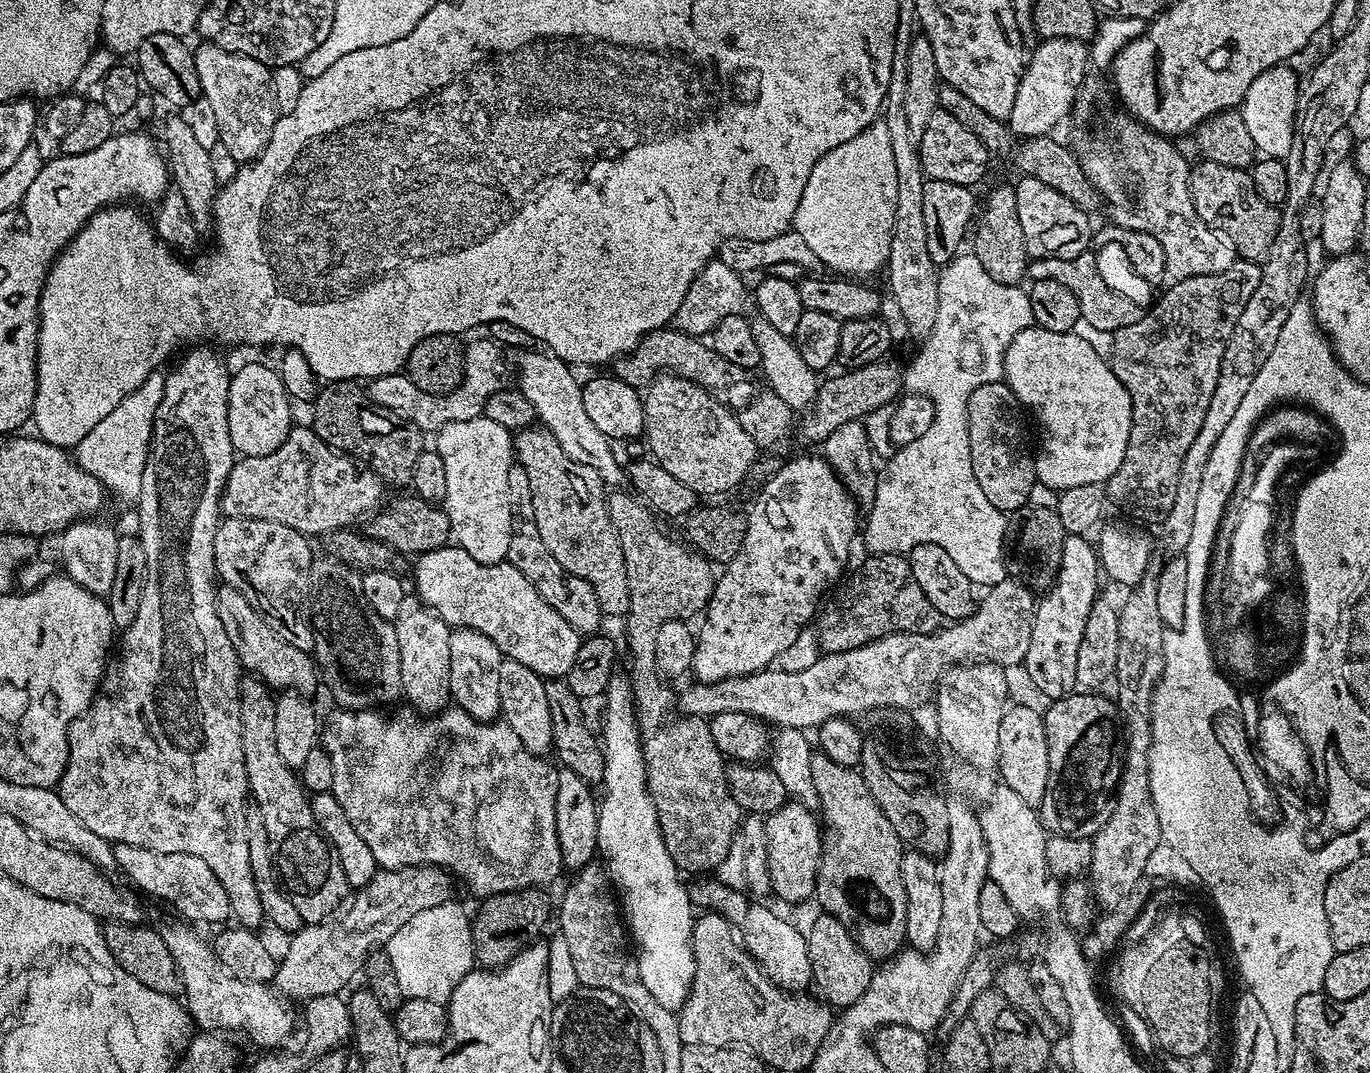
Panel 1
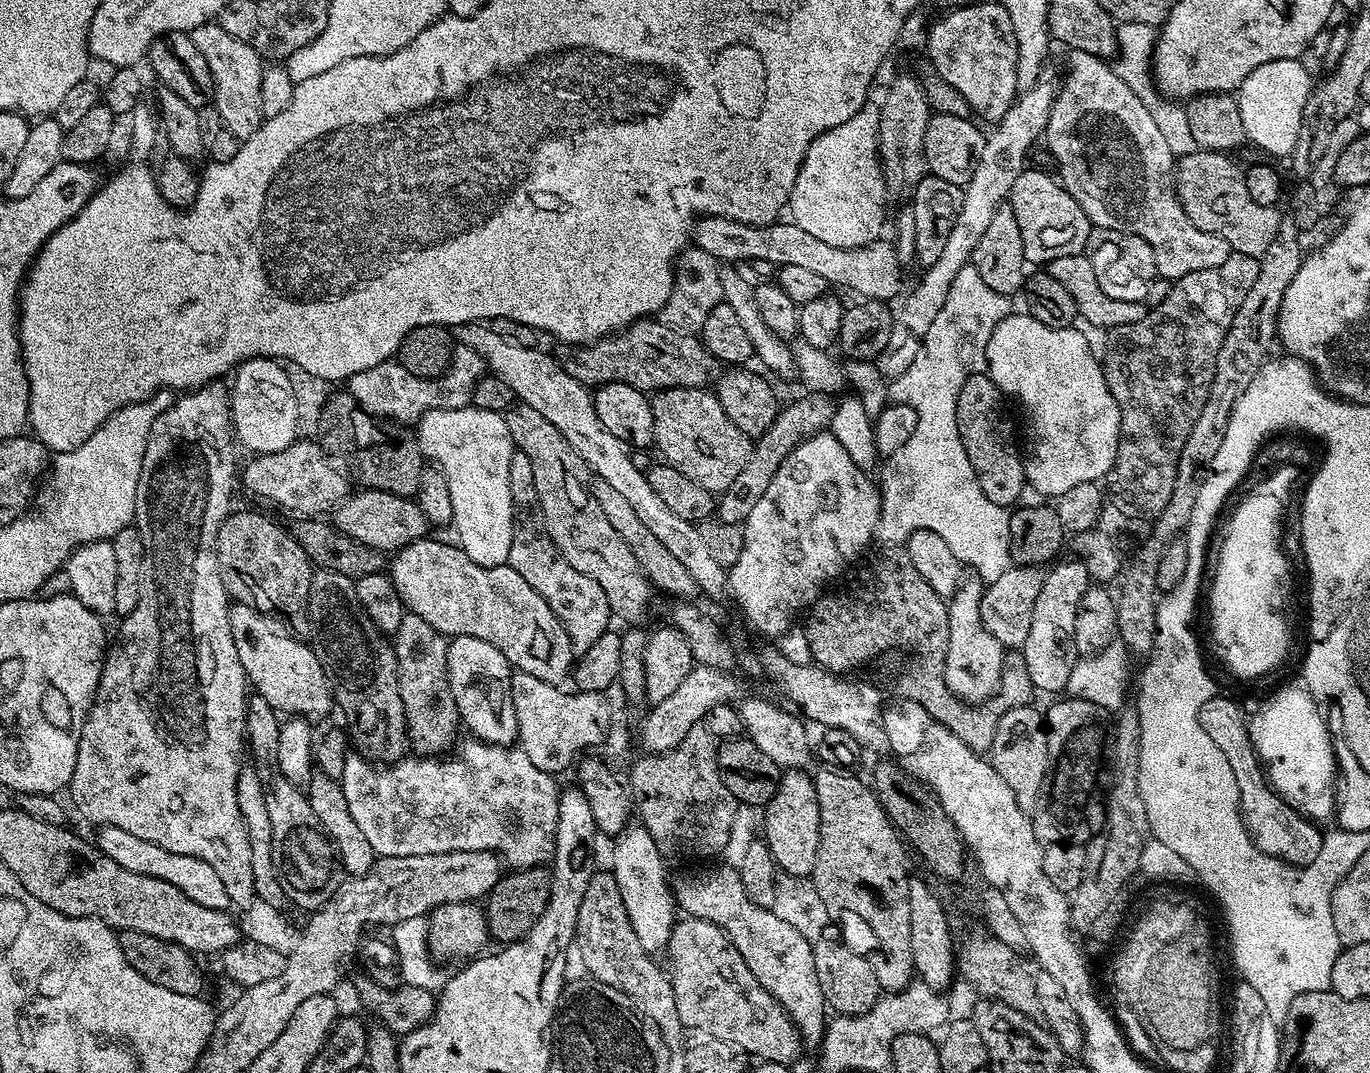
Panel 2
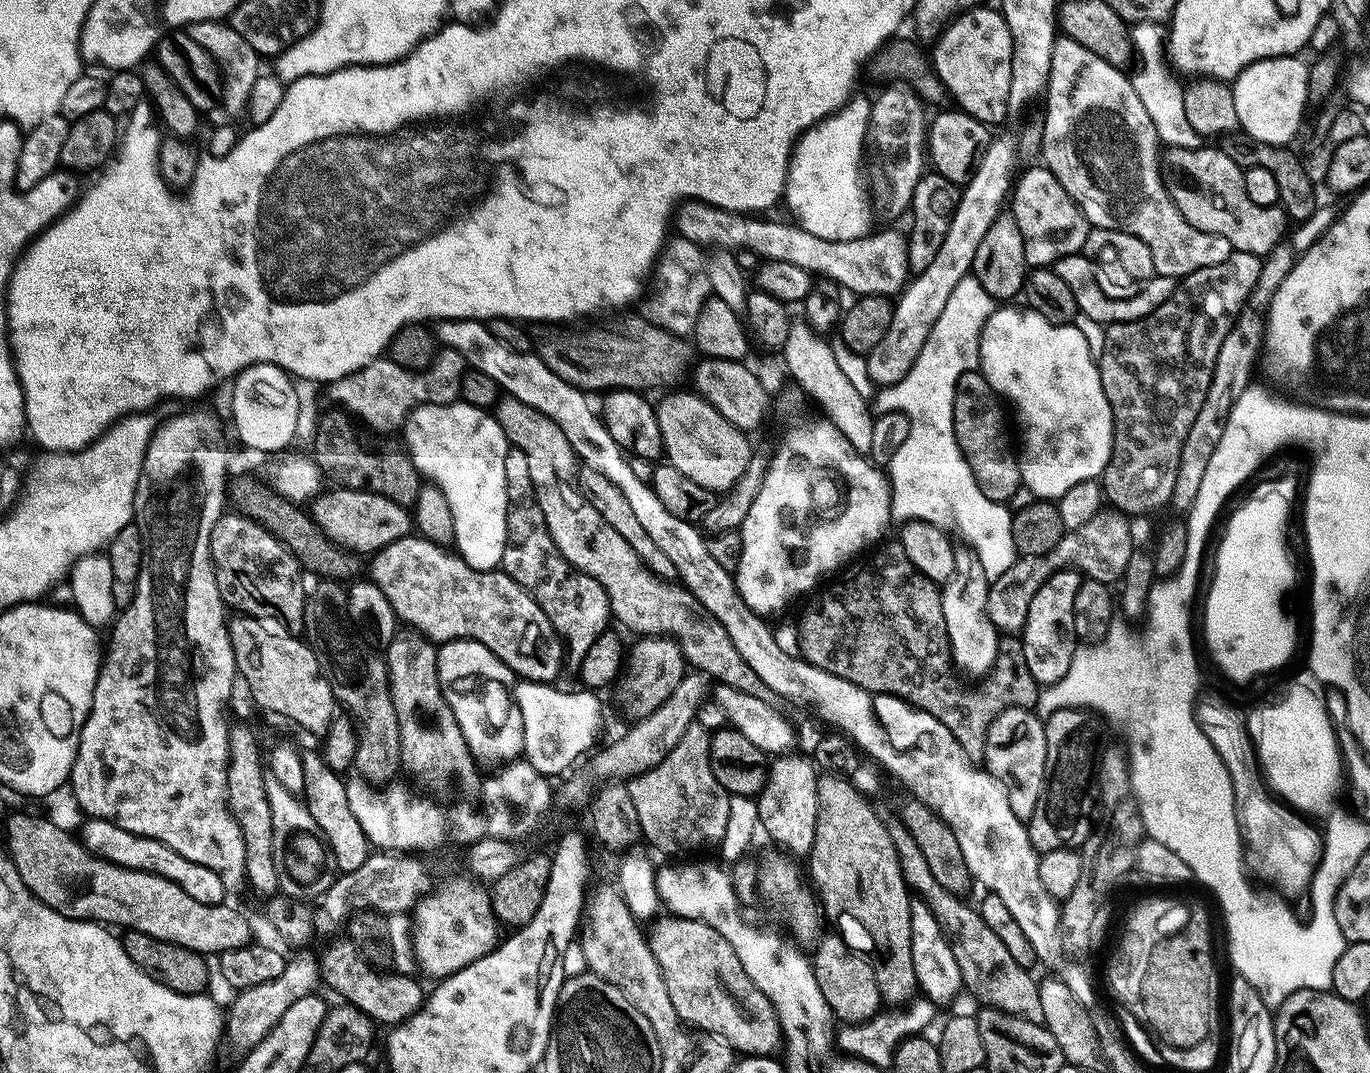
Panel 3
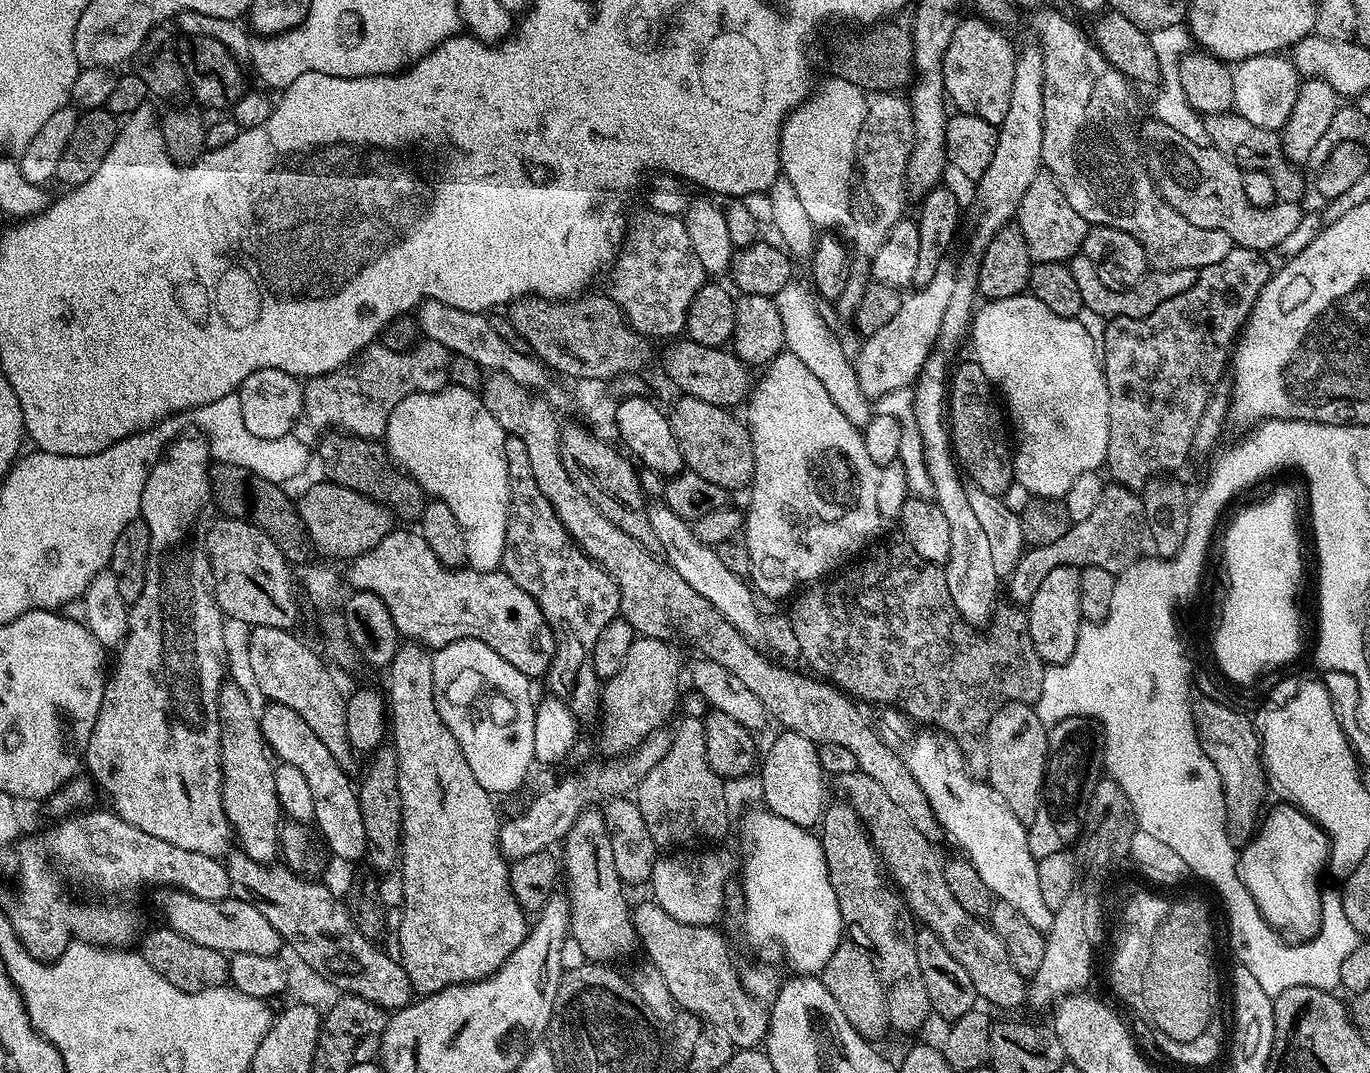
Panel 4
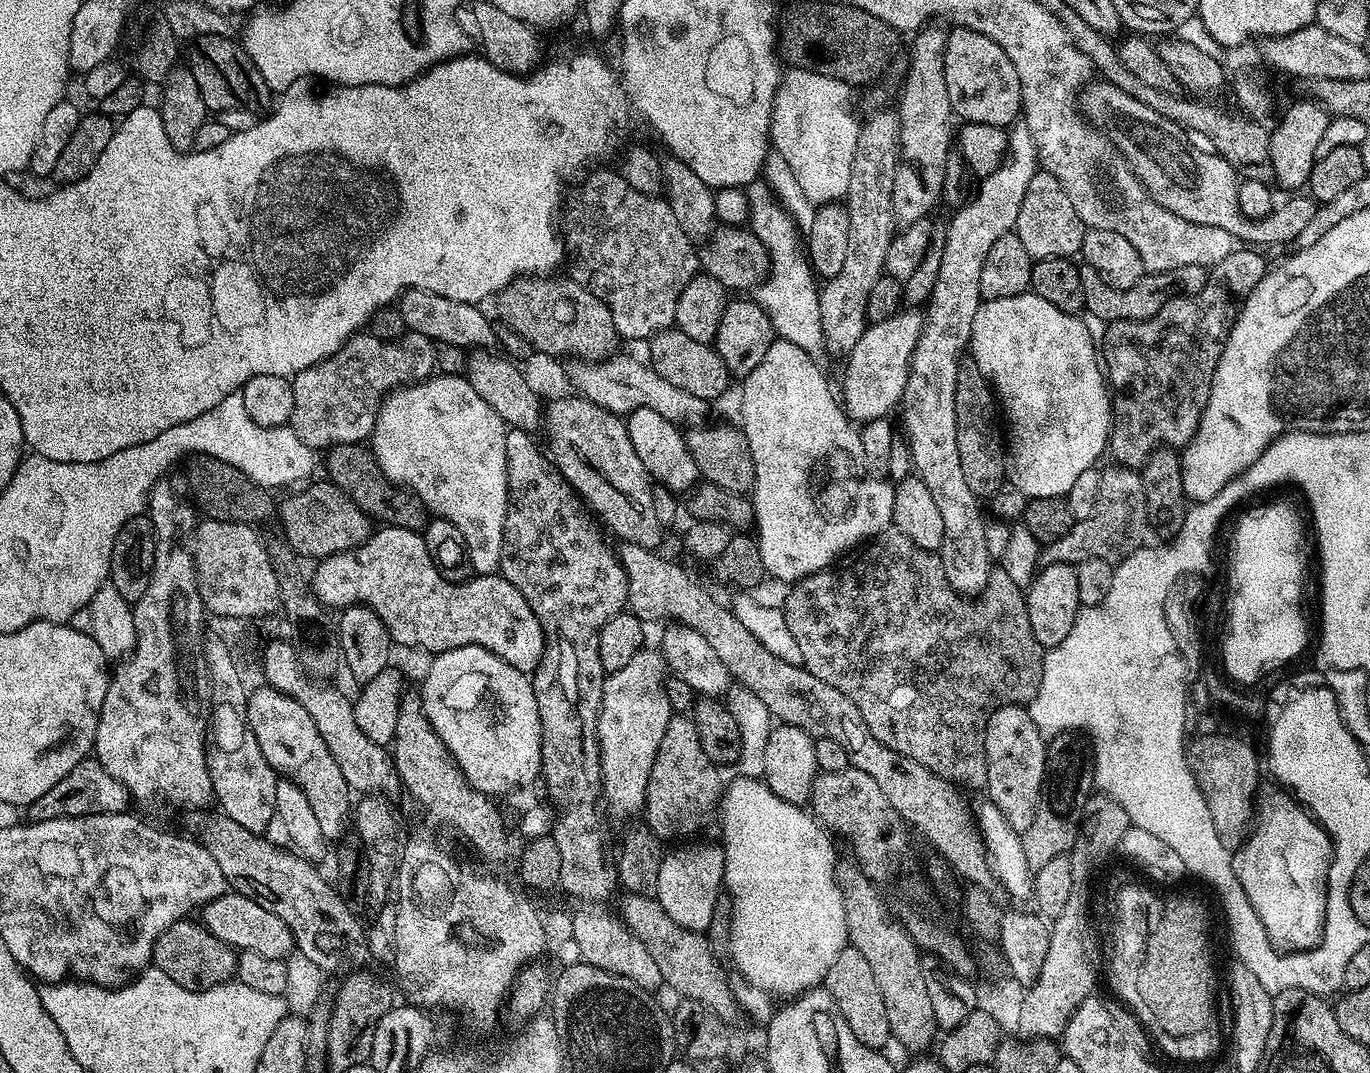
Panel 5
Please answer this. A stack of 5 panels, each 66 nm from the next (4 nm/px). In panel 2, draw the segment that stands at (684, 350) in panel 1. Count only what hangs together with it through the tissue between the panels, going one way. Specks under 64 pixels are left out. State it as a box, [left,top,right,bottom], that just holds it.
[562,318,718,394]

